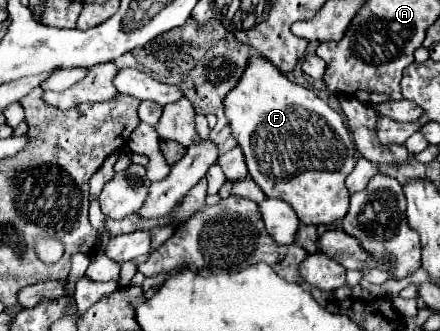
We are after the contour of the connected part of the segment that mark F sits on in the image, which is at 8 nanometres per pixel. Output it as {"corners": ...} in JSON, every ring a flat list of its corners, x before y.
{"corners":[[261,57,249,61,241,81,225,97,225,115,231,123,233,137,243,149,249,175,267,197,287,201,295,209,301,223,329,225,345,217,351,197,345,187,345,177,355,167,355,147,349,129,337,111,321,101,313,91,291,83,271,61]]}

